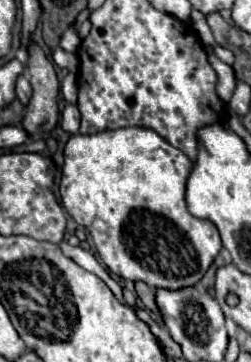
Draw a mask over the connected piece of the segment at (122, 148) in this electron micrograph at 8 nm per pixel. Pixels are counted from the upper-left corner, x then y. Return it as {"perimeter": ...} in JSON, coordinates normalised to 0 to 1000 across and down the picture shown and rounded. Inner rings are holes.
{"perimeter":[[[514,348],[514,354],[466,354],[466,359],[410,359],[410,365],[386,365],[386,370],[291,370],[275,381],[275,392],[259,398],[259,453],[251,453],[251,492],[243,492],[235,525],[243,525],[243,552],[251,552],[259,580],[291,597],[291,608],[307,619],[323,619],[323,624],[339,624],[355,635],[402,718],[418,724],[418,735],[450,757],[490,762],[498,773],[530,773],[530,779],[538,773],[570,773],[602,796],[705,801],[721,790],[777,790],[809,768],[809,757],[825,751],[825,740],[841,735],[841,724],[857,718],[857,707],[880,691],[880,657],[873,657],[865,624],[849,613],[833,613],[833,608],[761,597],[753,580],[745,580],[745,564],[737,564],[737,503],[745,503],[753,475],[761,475],[761,442],[721,414],[681,403],[657,381],[641,381],[618,359],[554,354],[554,348]],[[378,608],[410,608],[418,613],[418,635],[386,635]]]}

